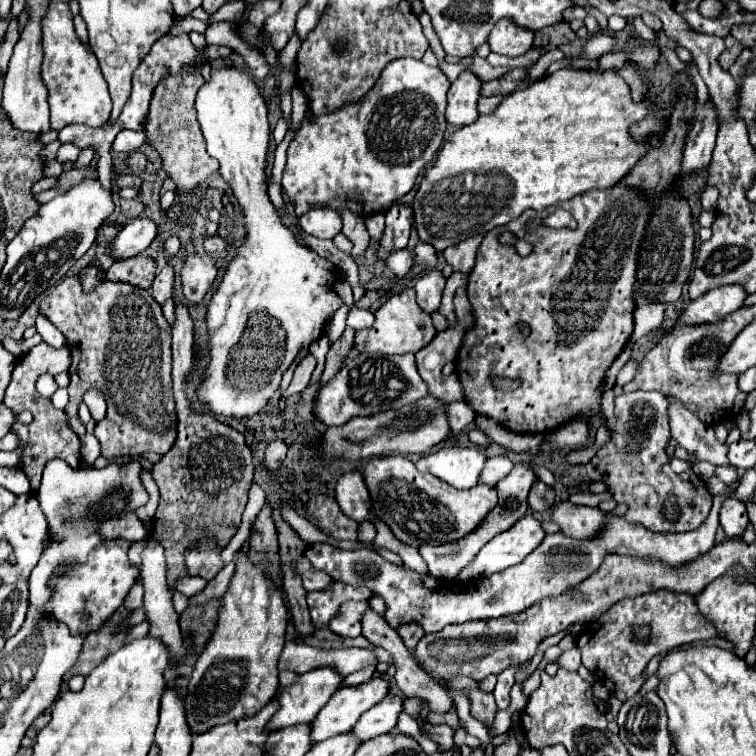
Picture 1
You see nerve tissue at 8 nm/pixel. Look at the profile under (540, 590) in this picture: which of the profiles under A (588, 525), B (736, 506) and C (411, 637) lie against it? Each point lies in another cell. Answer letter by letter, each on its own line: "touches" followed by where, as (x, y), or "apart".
A: touches (585, 538)
B: touches (719, 512)
C: touches (414, 622)

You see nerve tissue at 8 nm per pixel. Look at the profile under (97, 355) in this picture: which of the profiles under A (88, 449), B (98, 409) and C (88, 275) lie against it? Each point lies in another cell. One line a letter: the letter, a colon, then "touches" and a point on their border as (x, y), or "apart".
A: touches (98, 442)
B: touches (104, 398)
C: touches (82, 287)

